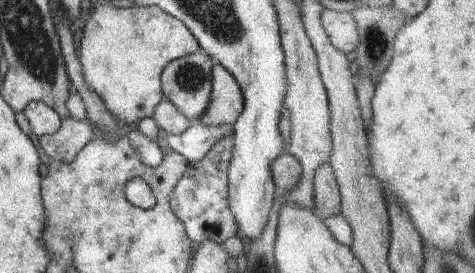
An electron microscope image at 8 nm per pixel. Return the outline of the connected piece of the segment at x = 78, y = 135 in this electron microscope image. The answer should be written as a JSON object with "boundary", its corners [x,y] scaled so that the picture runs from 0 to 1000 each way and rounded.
{"boundary":[[[147,425],[131,443],[118,491],[88,495],[80,527],[107,586],[147,601],[200,495],[204,484],[189,440],[166,443]]]}

